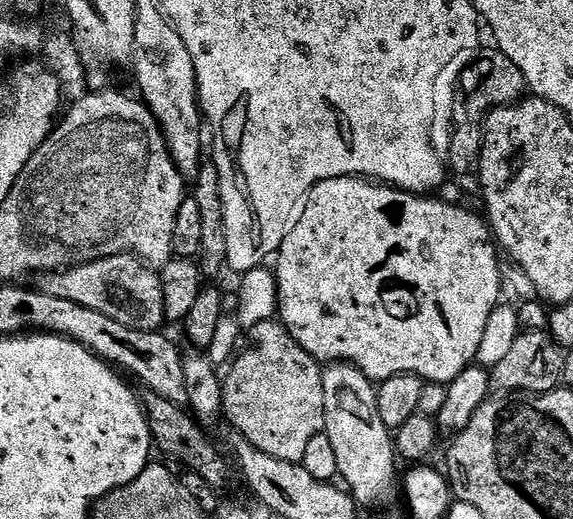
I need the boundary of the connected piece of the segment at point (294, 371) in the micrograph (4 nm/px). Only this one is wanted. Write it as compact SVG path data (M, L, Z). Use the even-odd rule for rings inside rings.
M278 321L257 325L249 332L249 339L251 344L240 353L239 360L223 379L223 415L235 426L234 430L261 449L261 453L269 453L269 457L277 457L277 461L302 463L309 441L324 434L324 368L319 360L305 353L305 349L293 341L293 337Z

